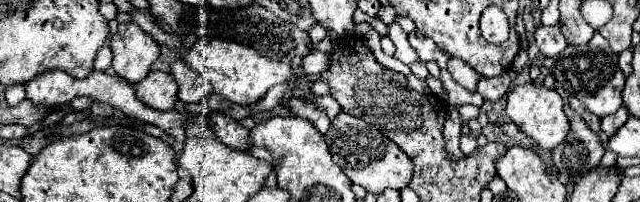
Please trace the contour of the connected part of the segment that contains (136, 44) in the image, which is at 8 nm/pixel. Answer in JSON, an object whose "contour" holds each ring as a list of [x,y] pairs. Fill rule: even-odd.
{"contour":[[[119,23],[119,31],[111,39],[111,51],[115,73],[133,85],[147,77],[153,61],[159,57],[159,45],[135,23]]]}

